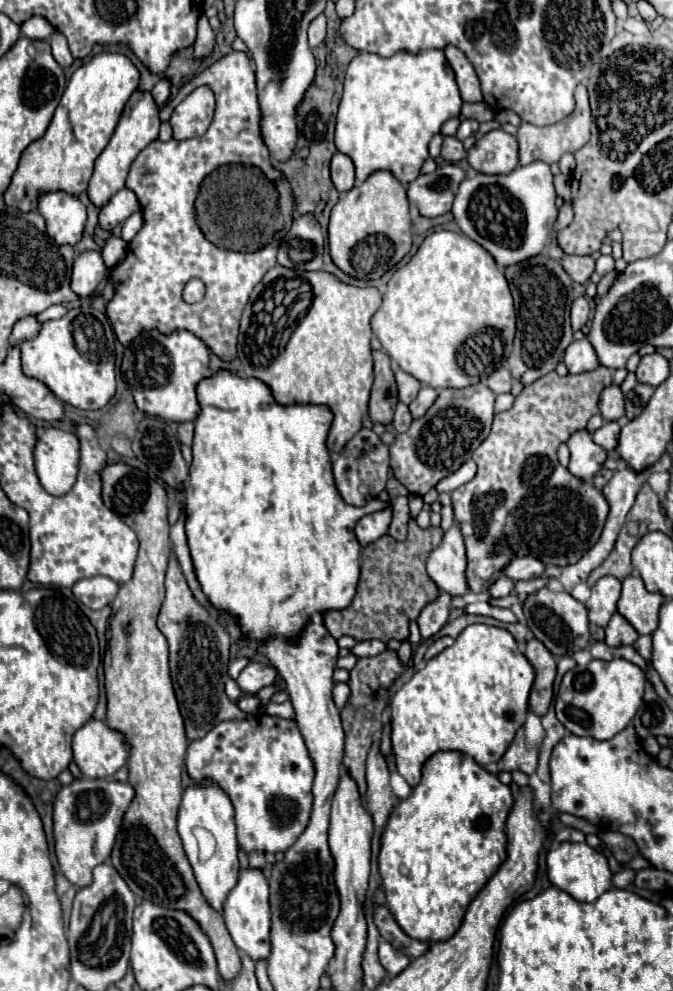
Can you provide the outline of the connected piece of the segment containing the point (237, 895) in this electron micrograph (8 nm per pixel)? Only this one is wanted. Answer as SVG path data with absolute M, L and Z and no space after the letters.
M241 869L237 885L229 891L223 905L223 919L235 945L245 951L253 961L267 959L271 953L271 913L269 913L269 885L261 869Z

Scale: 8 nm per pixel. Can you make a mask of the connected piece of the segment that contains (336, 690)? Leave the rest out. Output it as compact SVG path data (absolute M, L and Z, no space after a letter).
M337 683L335 687L333 687L333 699L335 699L335 705L341 709L345 703L347 703L347 699L349 699L349 687L347 687L347 683Z

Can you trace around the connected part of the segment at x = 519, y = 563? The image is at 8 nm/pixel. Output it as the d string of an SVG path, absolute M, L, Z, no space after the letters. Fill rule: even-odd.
M525 555L523 559L513 559L503 573L515 581L521 581L521 579L527 581L527 579L539 577L543 571L545 571L545 565L539 563L539 559L531 559L529 555Z

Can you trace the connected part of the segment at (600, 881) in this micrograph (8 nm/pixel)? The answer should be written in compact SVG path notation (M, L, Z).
M559 843L559 847L551 849L547 853L547 875L555 887L567 891L577 901L591 903L607 889L611 889L611 869L605 855L601 855L587 843Z

